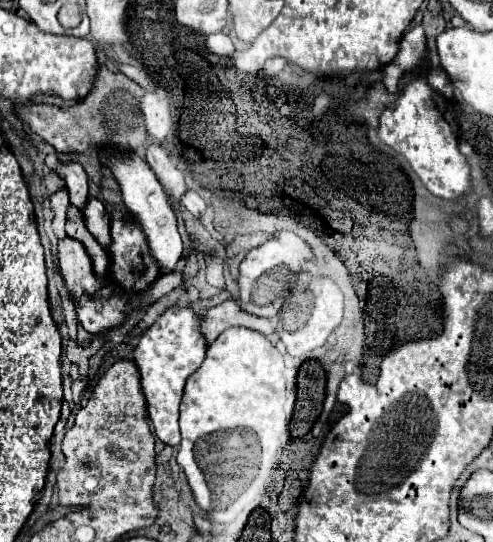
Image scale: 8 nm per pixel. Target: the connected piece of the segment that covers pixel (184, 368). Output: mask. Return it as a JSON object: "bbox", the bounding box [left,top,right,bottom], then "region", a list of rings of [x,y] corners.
{"bbox":[134,308,206,446],"region":[[[168,308],[140,338],[134,360],[140,368],[142,388],[148,404],[148,414],[158,440],[170,446],[180,444],[178,428],[178,406],[182,400],[182,390],[190,374],[194,374],[206,354],[206,340],[200,334],[198,316],[190,308]]]}

